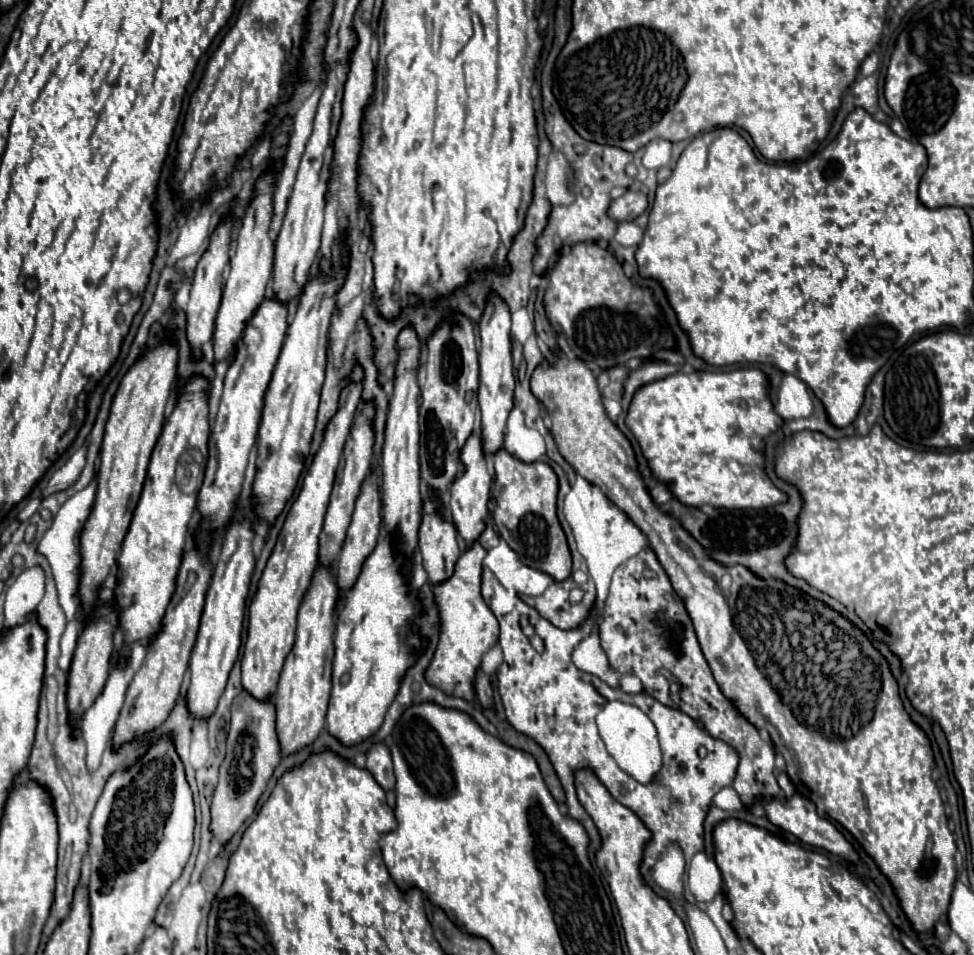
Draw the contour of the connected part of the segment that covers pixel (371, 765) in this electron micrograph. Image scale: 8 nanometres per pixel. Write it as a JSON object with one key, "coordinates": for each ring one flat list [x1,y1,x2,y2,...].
{"coordinates":[[373,745,369,749,369,753,367,753,367,771,375,777,375,781,385,791,395,789,395,775,393,775,391,753,389,753,387,745]]}

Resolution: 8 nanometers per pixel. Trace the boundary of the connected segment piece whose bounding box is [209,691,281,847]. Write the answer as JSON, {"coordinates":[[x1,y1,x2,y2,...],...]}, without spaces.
{"coordinates":[[245,693,245,703,233,711,231,729,227,735,227,757,221,763,219,783,211,801,211,835,225,847,239,827,253,815,255,805,269,785,275,767,281,761,279,741,275,733,275,705,273,701,255,701]]}

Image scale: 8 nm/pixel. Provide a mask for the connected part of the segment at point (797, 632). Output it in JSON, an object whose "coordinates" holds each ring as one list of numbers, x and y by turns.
{"coordinates":[[557,353,557,363,555,365,549,365,549,363,543,363,539,369,535,369,533,377,531,377,531,391,533,395,545,405,547,409,547,415,551,419,551,433,555,437,555,443,559,447,559,453,565,457,565,461,581,475,585,477,589,483,597,485,605,495,607,499,617,505,641,531,643,535,647,537,649,541,649,547,655,551,659,563,663,565,663,569,667,571,677,595,683,599,685,603,685,609,693,621,693,627,695,627,695,633,697,633,697,641,701,645,701,651,715,675,715,679,719,681,723,693,727,693,727,697,731,697,735,701,735,705,739,705,739,711,757,727,757,729,767,729,771,741,775,743,775,747,785,755,787,759,787,773,789,773,789,779,793,781,795,789,799,795,803,797,809,797,815,805,817,805,817,811,839,821,861,845,863,849,875,859,875,863,879,865,879,869,889,877,889,881,893,883,895,887,895,893,901,901,901,907,907,915,907,919,913,923,913,927,925,937,927,931,931,927,935,927,935,923,939,919,945,919,947,917,947,905,951,901,951,889,953,889,953,883,955,883,955,877,957,877,957,871,955,871,955,841,953,841,953,835,949,831,949,825,947,825,947,815,945,815,945,807,943,807,943,801,941,801,941,795,939,795,939,789,935,785,935,781,931,779,931,769,935,767,935,759,933,759,933,749,931,749,931,743,929,743,929,737,925,735,925,731,915,725,909,717,909,713,905,711,903,707,903,701,899,697,899,685,889,669,889,663,885,661,885,657,871,645,869,637,857,629,851,621,847,621,845,617,841,617,837,611,833,611,829,605,823,605,821,601,801,593,799,589,779,581,779,579,761,579,757,577,753,571,749,571,747,567,743,565,733,565,733,567,725,567,721,565,719,561,711,559,709,551,703,549,695,539,693,535,683,529,683,525,673,517,673,515,667,515,659,509,659,505,655,505,653,497,649,495,645,483,643,483,643,475,639,471,639,465,637,465,637,459,635,459,635,451,629,443,629,439,613,425,613,421,607,417,605,413,605,407,601,403,601,391,597,387,597,381,593,377,593,373,583,365,583,361,579,359,567,359,565,353]]}

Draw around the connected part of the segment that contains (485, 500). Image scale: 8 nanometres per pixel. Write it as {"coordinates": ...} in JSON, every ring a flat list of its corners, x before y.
{"coordinates":[[477,431,467,439,467,445,463,447,461,457,463,457,465,473,459,475,451,485,449,511,459,537,465,541,467,547,471,547,473,543,477,543,479,535,485,531,485,517,489,515,489,499,491,499,491,477,487,473,487,457,483,453,481,437]]}

